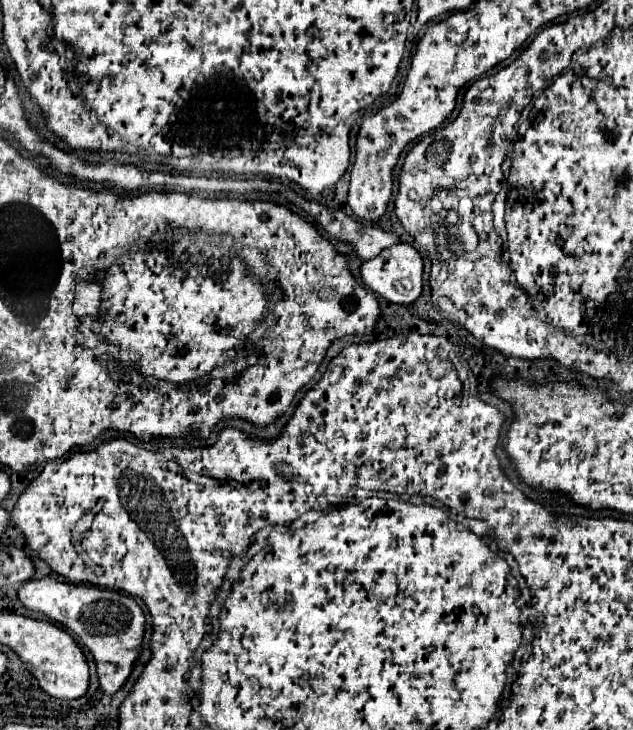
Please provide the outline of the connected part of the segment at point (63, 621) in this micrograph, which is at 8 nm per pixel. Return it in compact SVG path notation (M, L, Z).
M46 577L26 581L18 591L18 599L26 609L42 613L54 619L54 623L72 631L78 637L78 641L82 641L84 647L88 647L96 663L100 689L104 693L114 695L124 685L124 681L130 675L132 663L140 655L140 643L146 623L142 609L132 597L120 591L98 589L90 585L74 585L62 579Z

